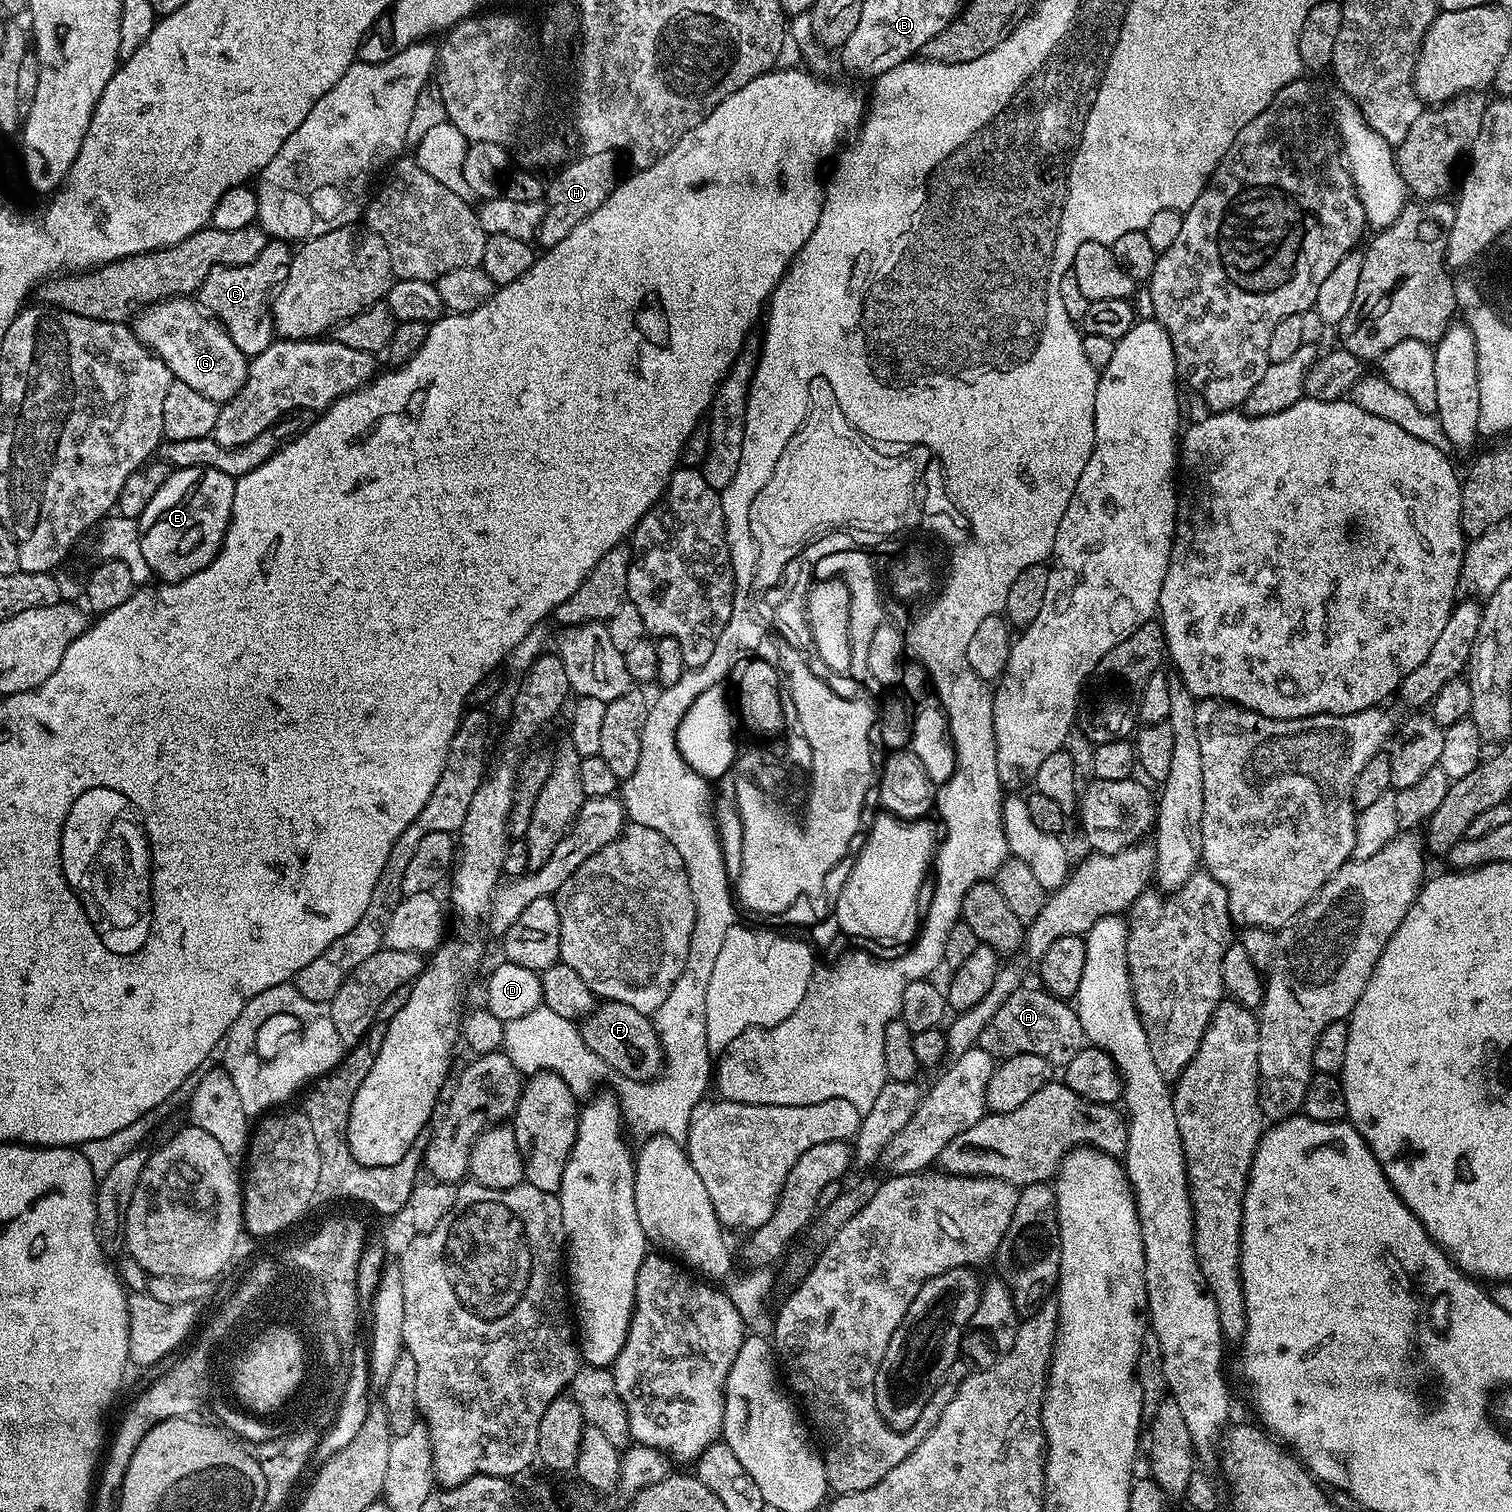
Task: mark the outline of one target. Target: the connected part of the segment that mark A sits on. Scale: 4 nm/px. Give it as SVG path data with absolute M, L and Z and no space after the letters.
M1022 986L1014 990L1014 994L1010 994L1010 998L1002 1002L1002 1006L998 1006L998 1014L990 1018L986 1030L982 1030L978 1047L986 1050L986 1054L990 1054L993 1061L999 1062L1018 1054L1038 1054L1038 1058L1046 1058L1050 1065L1063 1066L1070 1062L1070 1058L1074 1058L1074 1054L1078 1054L1086 1047L1082 1022L1078 1022L1075 1007L1067 1000L1049 996L1043 987L1035 987Z

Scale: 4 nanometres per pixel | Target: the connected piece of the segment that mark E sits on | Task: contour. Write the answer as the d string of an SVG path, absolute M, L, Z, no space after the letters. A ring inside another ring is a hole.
M177 468L169 471L158 494L140 515L142 558L157 581L173 584L198 574L220 552L232 517L237 477L213 468Z

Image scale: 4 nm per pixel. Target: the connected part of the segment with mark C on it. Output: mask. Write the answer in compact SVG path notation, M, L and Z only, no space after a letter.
M275 238L269 239L266 250L254 258L254 262L246 262L246 266L218 266L206 274L206 282L202 282L198 293L198 303L205 313L211 314L230 334L230 342L242 350L242 354L249 358L262 354L266 346L270 346L274 339L274 329L272 326L272 305L270 297L283 284L286 277L290 274L292 265L293 249L285 241Z

